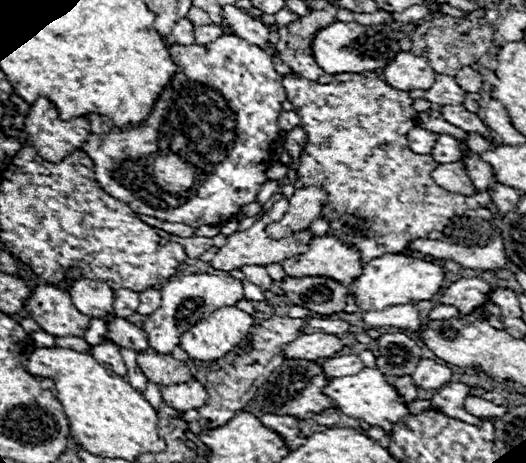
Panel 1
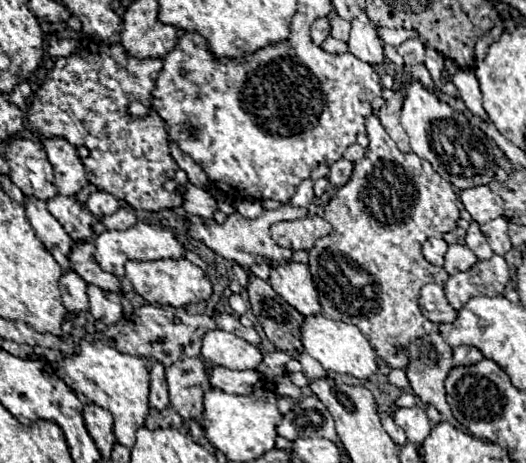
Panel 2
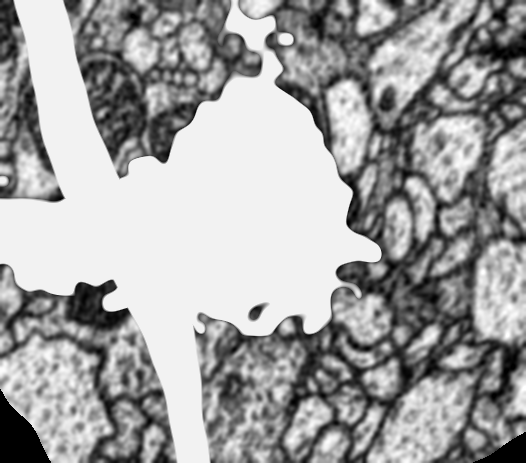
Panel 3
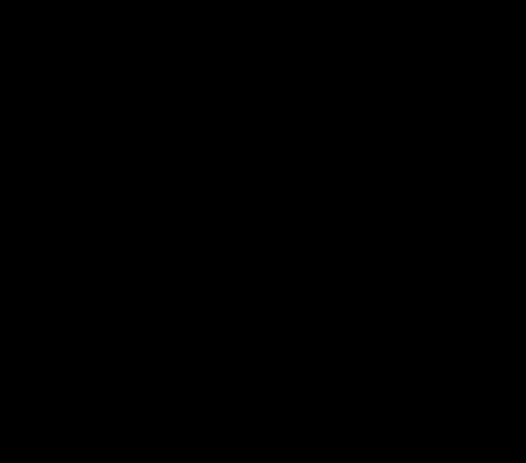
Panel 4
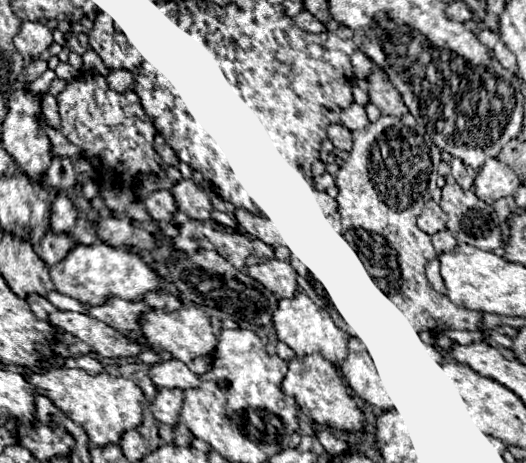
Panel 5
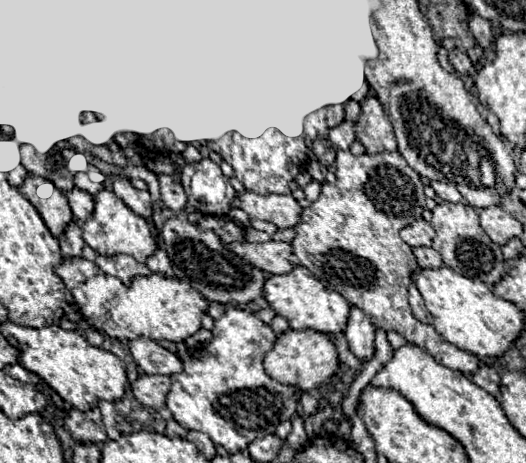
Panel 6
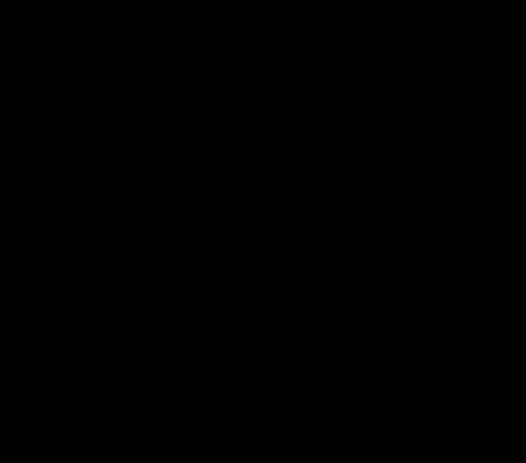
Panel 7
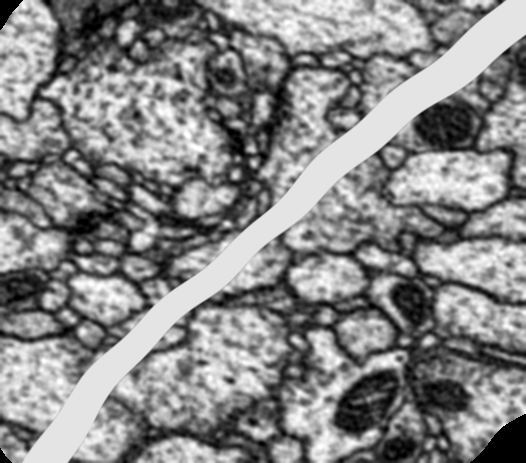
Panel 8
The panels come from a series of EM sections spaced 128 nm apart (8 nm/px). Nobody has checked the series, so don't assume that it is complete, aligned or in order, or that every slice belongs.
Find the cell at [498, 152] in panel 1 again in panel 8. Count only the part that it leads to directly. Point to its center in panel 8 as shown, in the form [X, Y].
[469, 180]

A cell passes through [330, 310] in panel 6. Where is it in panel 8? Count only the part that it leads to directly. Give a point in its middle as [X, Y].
[316, 280]

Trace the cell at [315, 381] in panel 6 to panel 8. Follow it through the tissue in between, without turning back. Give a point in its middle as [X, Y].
[363, 332]

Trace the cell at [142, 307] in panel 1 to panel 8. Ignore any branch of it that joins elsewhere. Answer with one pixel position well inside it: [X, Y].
[70, 318]

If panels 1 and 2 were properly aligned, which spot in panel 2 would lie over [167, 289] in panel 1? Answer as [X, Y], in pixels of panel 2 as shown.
[152, 227]

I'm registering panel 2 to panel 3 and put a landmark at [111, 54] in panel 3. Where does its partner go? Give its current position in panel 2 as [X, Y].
[494, 184]

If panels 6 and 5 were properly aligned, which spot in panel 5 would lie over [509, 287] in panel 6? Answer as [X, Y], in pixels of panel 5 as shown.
[512, 251]

